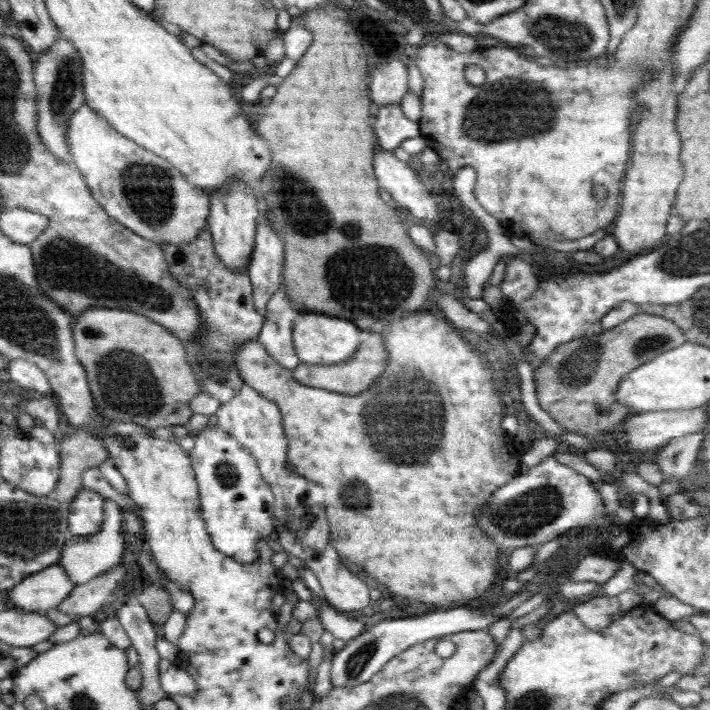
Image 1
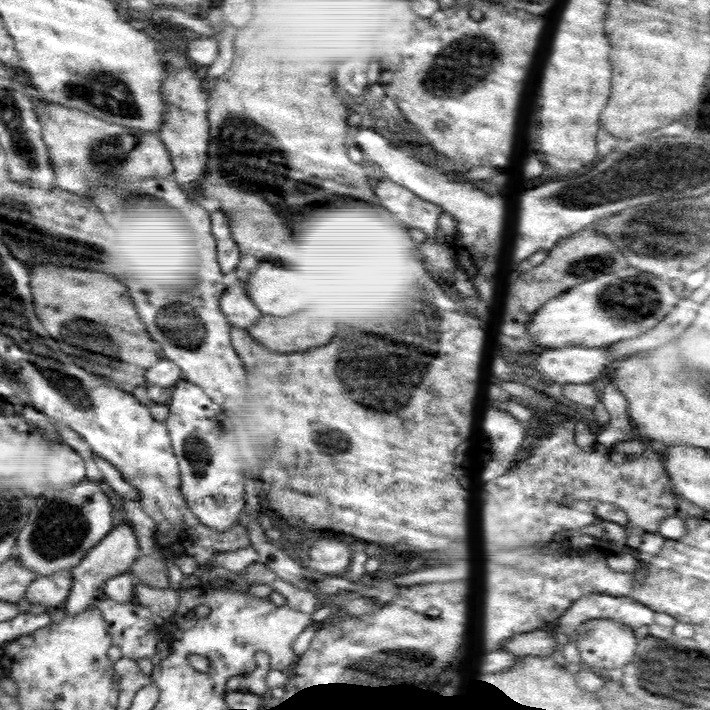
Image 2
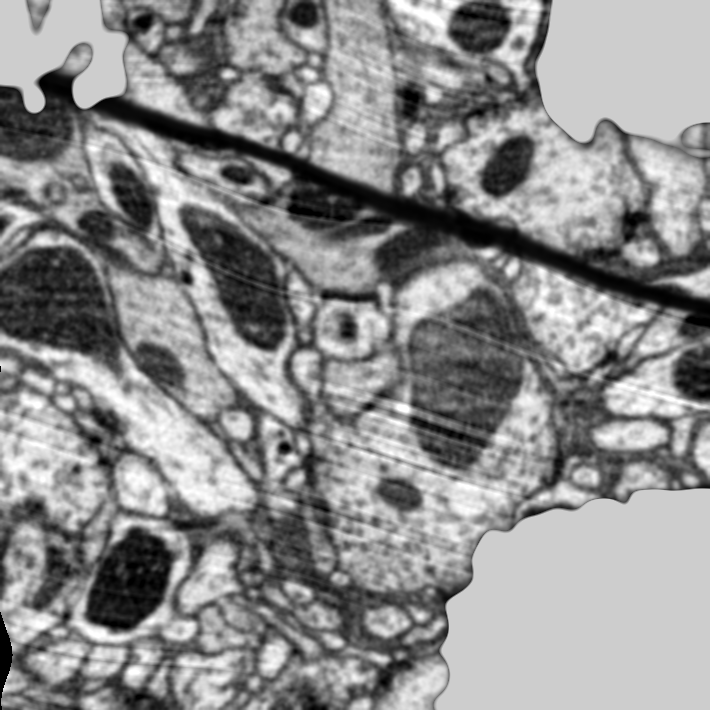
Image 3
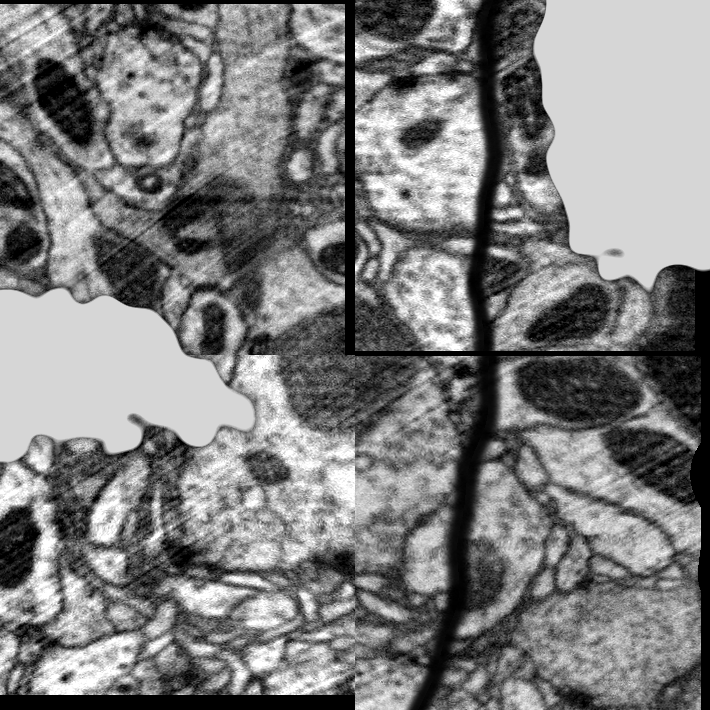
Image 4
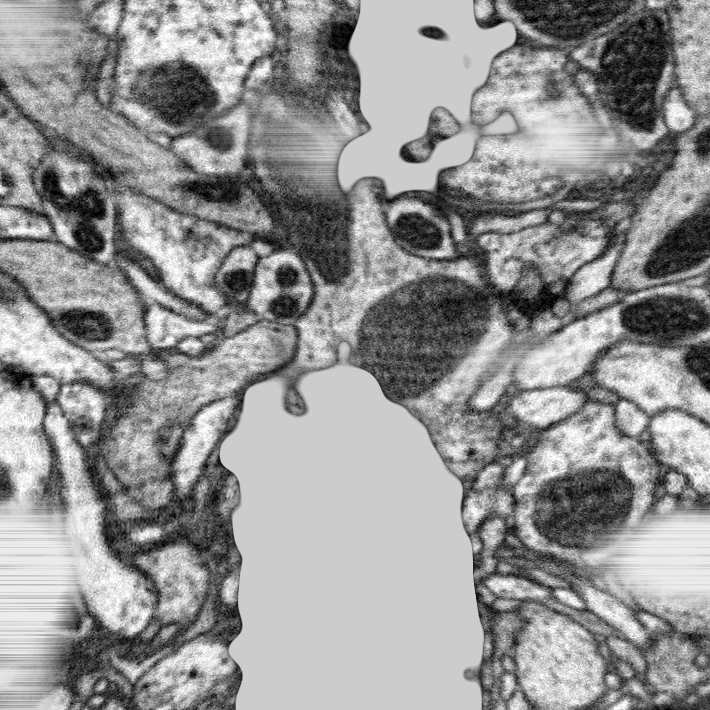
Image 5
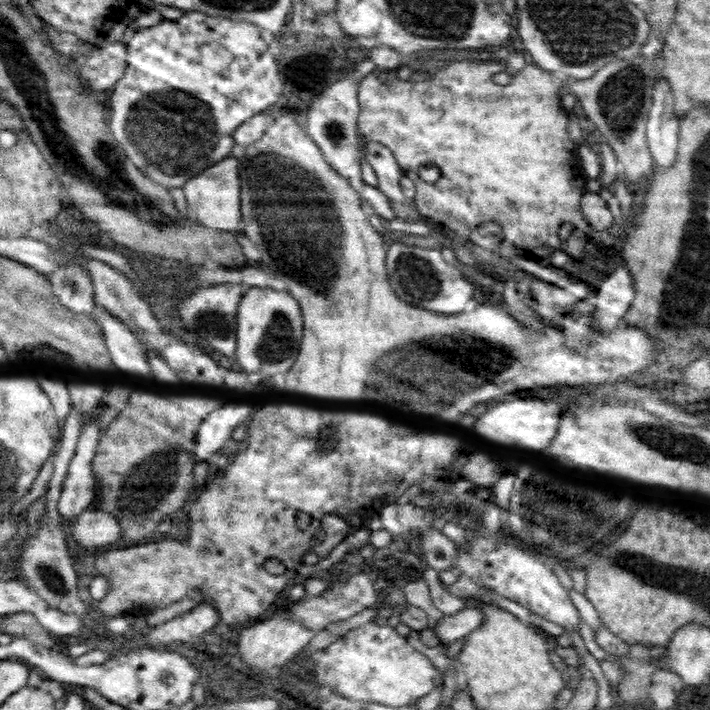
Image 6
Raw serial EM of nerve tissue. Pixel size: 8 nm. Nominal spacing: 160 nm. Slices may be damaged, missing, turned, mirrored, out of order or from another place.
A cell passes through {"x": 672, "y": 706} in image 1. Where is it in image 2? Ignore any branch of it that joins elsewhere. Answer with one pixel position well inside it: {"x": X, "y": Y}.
{"x": 605, "y": 644}

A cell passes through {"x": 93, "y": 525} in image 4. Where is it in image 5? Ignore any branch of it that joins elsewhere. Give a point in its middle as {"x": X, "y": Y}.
{"x": 207, "y": 427}

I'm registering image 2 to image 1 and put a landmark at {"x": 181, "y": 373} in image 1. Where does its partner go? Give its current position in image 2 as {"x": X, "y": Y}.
{"x": 153, "y": 341}

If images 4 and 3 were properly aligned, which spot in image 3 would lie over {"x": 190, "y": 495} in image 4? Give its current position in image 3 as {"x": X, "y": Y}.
{"x": 314, "y": 515}

